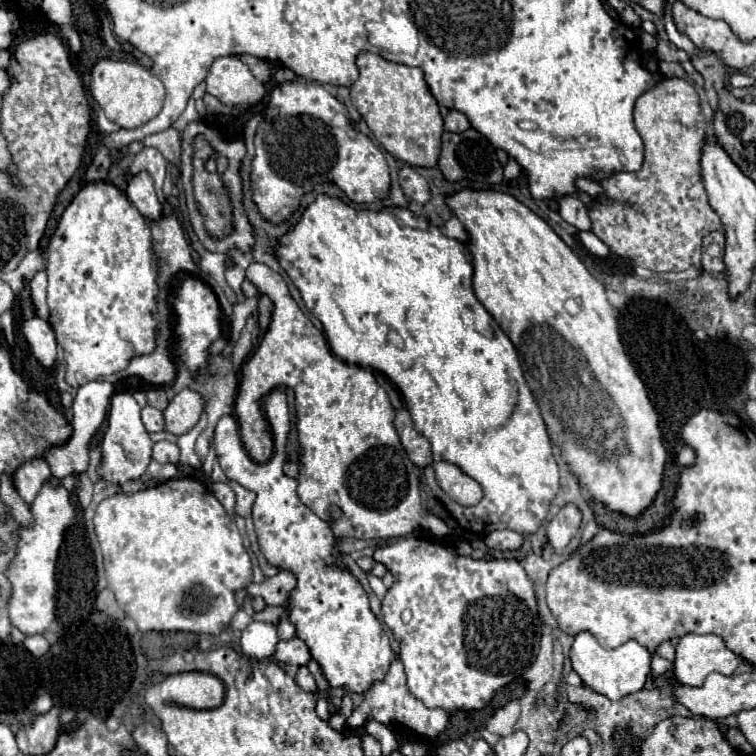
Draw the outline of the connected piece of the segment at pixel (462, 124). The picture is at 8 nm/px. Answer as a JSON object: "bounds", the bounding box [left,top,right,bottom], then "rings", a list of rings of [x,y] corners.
{"bounds":[445,110,471,132],"rings":[[[449,110],[447,118],[445,118],[445,130],[449,130],[449,132],[465,132],[469,126],[471,124],[469,124],[469,120],[467,120],[467,116],[463,112]]]}

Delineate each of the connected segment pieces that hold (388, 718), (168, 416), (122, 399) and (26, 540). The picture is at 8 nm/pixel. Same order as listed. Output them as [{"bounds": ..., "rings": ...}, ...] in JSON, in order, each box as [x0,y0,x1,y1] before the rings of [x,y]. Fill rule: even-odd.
[{"bounds":[347,656,449,738],"rings":[[[399,656],[393,658],[393,662],[389,664],[389,670],[385,674],[385,678],[381,682],[373,682],[373,686],[365,692],[365,700],[356,708],[351,716],[347,719],[347,727],[356,730],[363,727],[368,717],[375,718],[377,722],[385,724],[385,726],[405,726],[411,732],[425,736],[425,738],[437,738],[441,732],[447,730],[449,726],[449,714],[441,708],[425,708],[417,698],[413,698],[405,686],[405,672],[403,672],[403,664],[399,660]]]},{"bounds":[163,388,205,434],"rings":[[[183,388],[165,408],[163,416],[165,416],[165,430],[171,434],[185,434],[187,430],[191,430],[197,422],[199,416],[203,414],[205,408],[205,400],[199,392],[191,390],[191,388]]]},{"bounds":[99,392,153,484],"rings":[[[117,392],[111,398],[111,408],[107,416],[107,432],[103,436],[101,450],[103,450],[103,460],[101,460],[99,472],[105,480],[113,484],[125,484],[129,480],[141,478],[145,468],[151,462],[153,442],[141,422],[141,406],[129,392]]]},{"bounds":[7,484,75,636],"rings":[[[45,484],[41,488],[41,492],[37,494],[37,498],[31,504],[31,512],[35,516],[35,522],[31,528],[21,528],[19,530],[19,546],[17,546],[17,556],[11,562],[11,568],[7,570],[7,578],[13,584],[13,594],[11,594],[11,602],[9,602],[9,618],[11,624],[17,626],[25,636],[33,636],[33,634],[45,634],[45,630],[49,628],[49,624],[55,620],[55,564],[57,564],[57,556],[59,556],[59,548],[63,544],[65,532],[75,526],[75,510],[69,504],[69,492],[63,486],[49,486]]]}]

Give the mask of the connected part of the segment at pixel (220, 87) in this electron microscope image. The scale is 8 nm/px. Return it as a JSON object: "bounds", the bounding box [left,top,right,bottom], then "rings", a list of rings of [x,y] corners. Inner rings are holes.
{"bounds":[205,56,267,108],"rings":[[[237,56],[217,58],[211,64],[205,82],[207,92],[219,98],[225,106],[251,108],[267,94],[265,84],[259,82]]]}

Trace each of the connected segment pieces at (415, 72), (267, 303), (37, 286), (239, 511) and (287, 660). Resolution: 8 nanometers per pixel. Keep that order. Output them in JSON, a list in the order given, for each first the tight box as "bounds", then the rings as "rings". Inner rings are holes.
[{"bounds":[351,52,443,166],"rings":[[[359,52],[357,68],[359,78],[351,86],[351,102],[365,118],[373,136],[389,154],[411,166],[437,166],[443,118],[437,100],[429,92],[423,70],[391,62],[373,52]]]},{"bounds":[259,296,273,332],"rings":[[[261,296],[259,298],[259,328],[261,328],[261,332],[265,332],[269,328],[271,314],[273,314],[273,302],[267,296]]]},{"bounds":[31,270,49,320],"rings":[[[41,270],[33,280],[31,280],[31,296],[37,308],[37,316],[41,316],[43,320],[49,318],[49,310],[45,304],[45,288],[47,288],[47,276],[45,270]]]},{"bounds":[227,480,255,516],"rings":[[[227,480],[227,484],[231,486],[231,490],[235,492],[237,500],[235,500],[235,514],[237,516],[249,516],[251,514],[251,506],[253,506],[253,500],[255,500],[255,494],[245,490],[241,484],[233,482],[233,480]]]},{"bounds":[275,638,311,664],"rings":[[[291,638],[289,642],[279,642],[277,650],[275,650],[275,660],[283,662],[283,664],[309,664],[311,654],[309,648],[305,646],[305,642],[301,642],[299,638]]]}]

